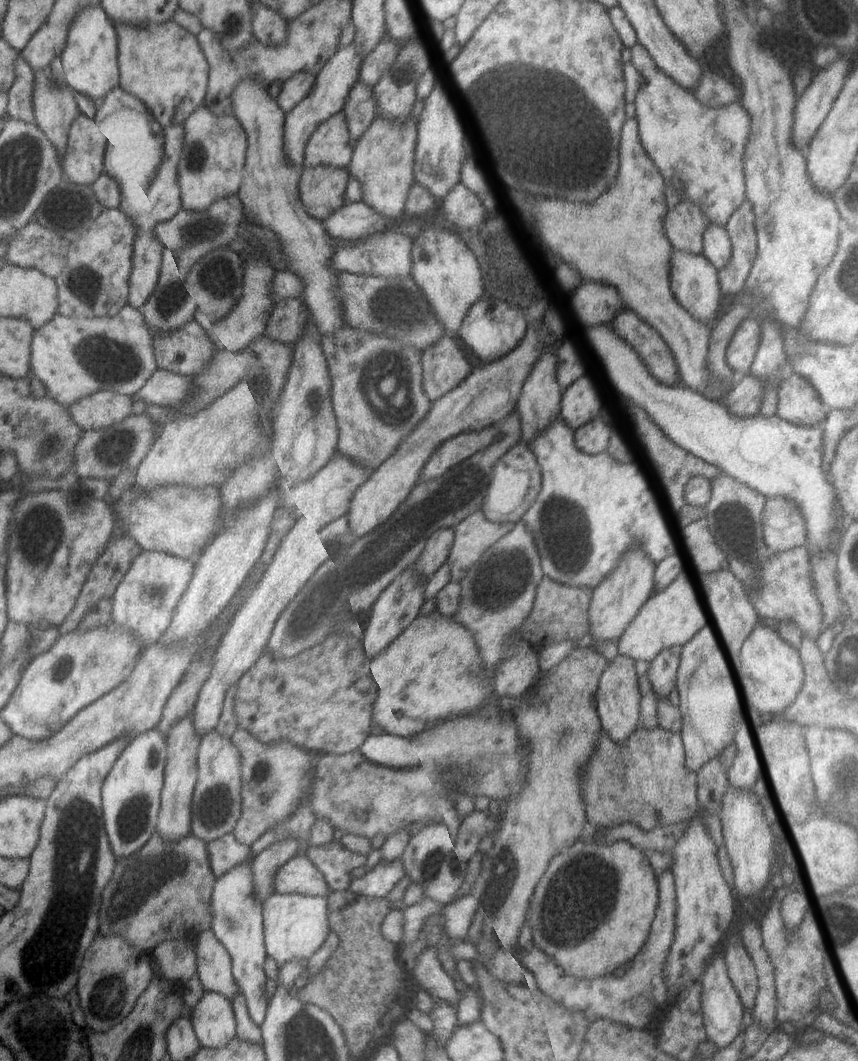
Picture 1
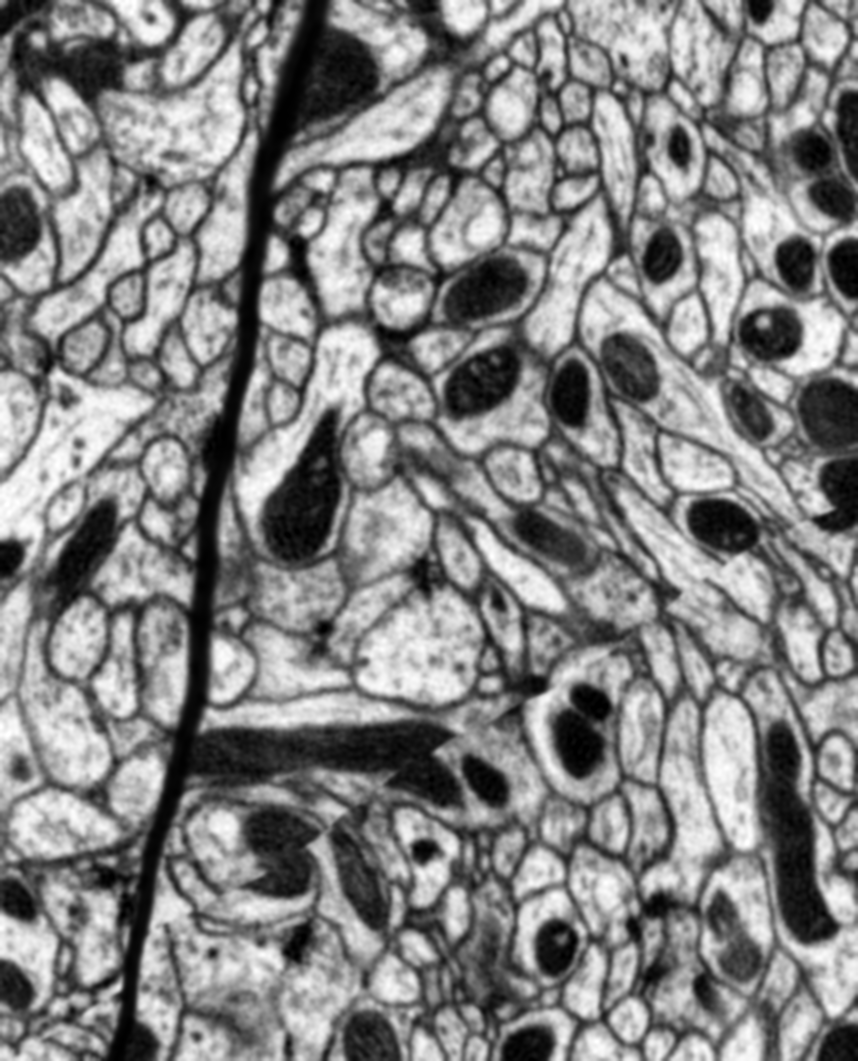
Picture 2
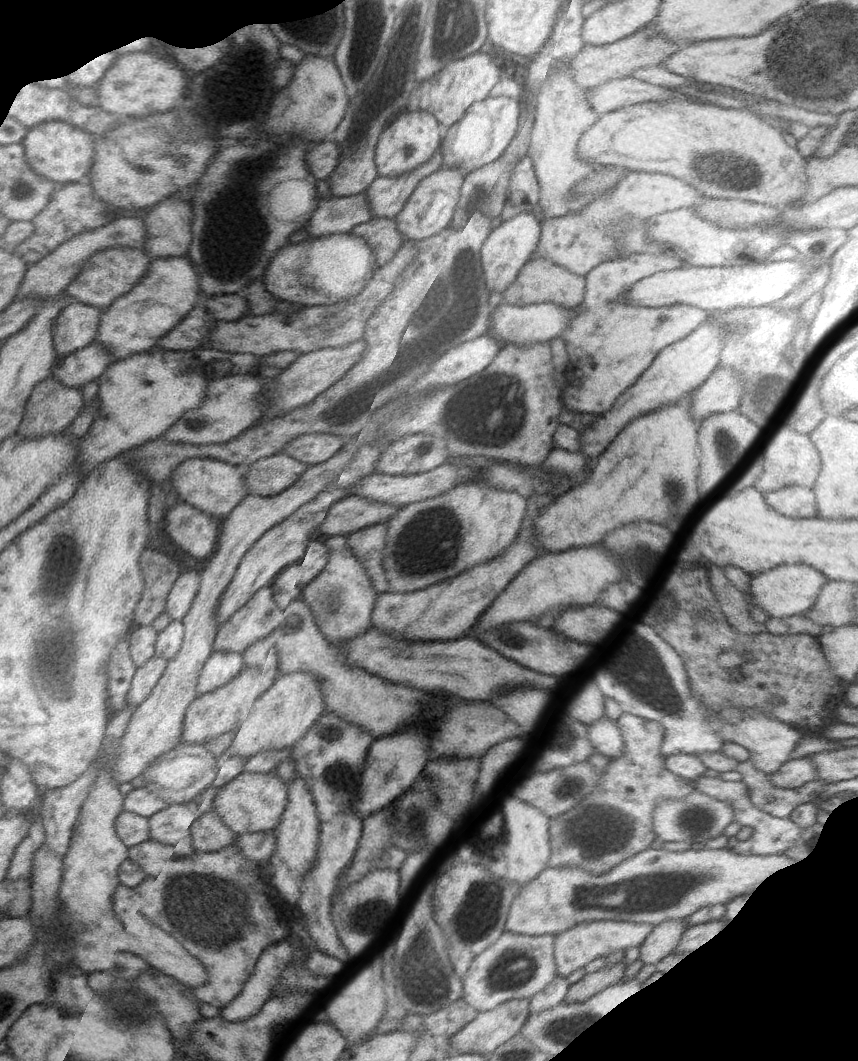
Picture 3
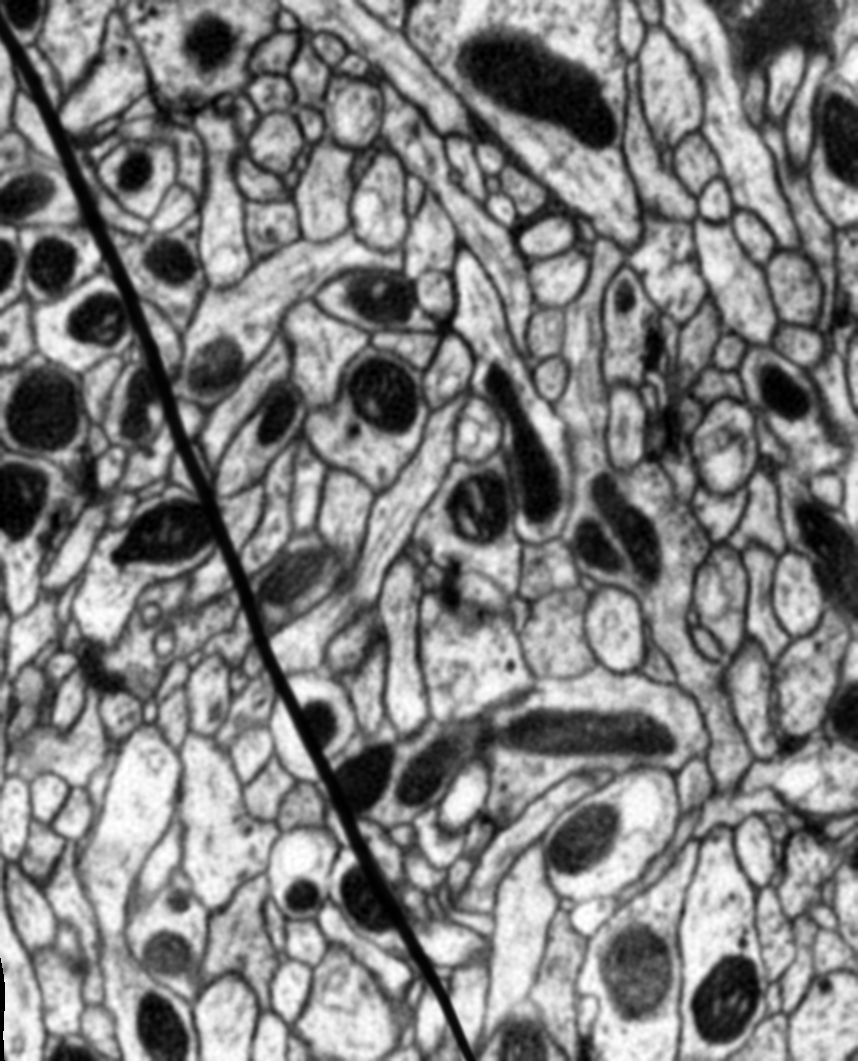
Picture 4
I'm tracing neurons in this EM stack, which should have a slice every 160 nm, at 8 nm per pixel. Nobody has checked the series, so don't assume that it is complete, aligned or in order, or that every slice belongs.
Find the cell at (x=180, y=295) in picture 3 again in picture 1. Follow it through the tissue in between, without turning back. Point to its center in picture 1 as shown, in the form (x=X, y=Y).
(x=695, y=283)

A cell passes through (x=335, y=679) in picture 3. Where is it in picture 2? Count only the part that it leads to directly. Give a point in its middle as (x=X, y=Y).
(x=639, y=368)

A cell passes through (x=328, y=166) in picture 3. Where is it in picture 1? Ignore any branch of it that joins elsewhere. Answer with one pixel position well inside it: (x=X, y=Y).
(x=783, y=525)

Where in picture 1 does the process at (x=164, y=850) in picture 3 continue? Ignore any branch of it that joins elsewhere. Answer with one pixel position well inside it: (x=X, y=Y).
(x=295, y=91)

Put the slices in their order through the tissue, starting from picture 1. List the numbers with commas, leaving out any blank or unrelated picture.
1, 2, 4, 3

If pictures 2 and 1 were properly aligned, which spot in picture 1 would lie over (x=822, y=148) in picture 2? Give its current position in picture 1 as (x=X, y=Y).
(x=46, y=204)

